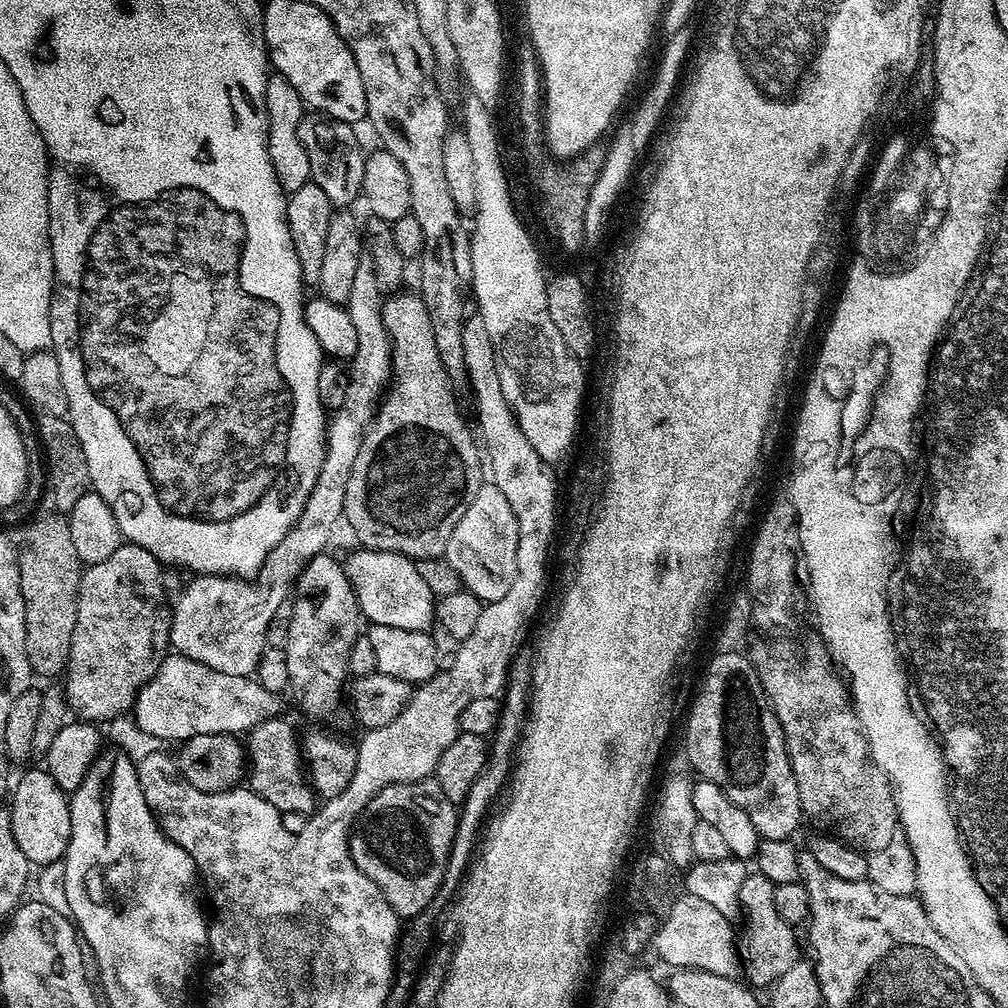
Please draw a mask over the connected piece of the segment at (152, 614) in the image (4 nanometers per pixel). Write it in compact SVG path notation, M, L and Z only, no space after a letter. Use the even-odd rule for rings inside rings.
M121 543L110 558L83 569L78 594L78 618L70 642L68 667L62 676L68 707L84 722L111 722L125 715L135 705L136 695L154 678L170 652L168 635L172 629L170 596L160 581L162 565L159 560L137 544Z

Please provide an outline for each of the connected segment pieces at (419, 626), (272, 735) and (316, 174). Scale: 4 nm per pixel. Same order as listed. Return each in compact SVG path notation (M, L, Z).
M356 550L346 560L346 571L358 598L361 617L369 625L394 626L428 632L436 619L436 600L416 569L417 561L397 552Z
M283 715L272 716L246 733L246 760L250 771L246 784L257 792L270 806L281 812L302 812L312 814L317 811L318 797L306 779L306 764L302 759L302 740L296 736L296 728Z
M305 114L298 126L298 138L302 142L302 150L306 150L306 156L310 158L311 183L326 190L326 198L330 198L332 207L336 210L352 206L356 199L358 201L361 199L363 193L366 152L360 149L356 131L353 125L323 114Z

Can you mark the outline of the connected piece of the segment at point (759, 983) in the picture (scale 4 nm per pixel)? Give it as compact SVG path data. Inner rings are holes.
M755 870L749 871L748 877L742 882L738 908L742 916L744 912L744 932L748 935L748 964L746 960L742 972L747 983L756 990L764 987L767 989L775 984L778 978L782 978L782 974L786 974L786 970L790 970L790 966L794 966L794 962L798 962L802 958L800 944L796 941L797 929L793 925L787 924L782 918L782 914L778 914L778 906L774 906L775 893L776 885L770 882L770 878L766 878L761 872Z

